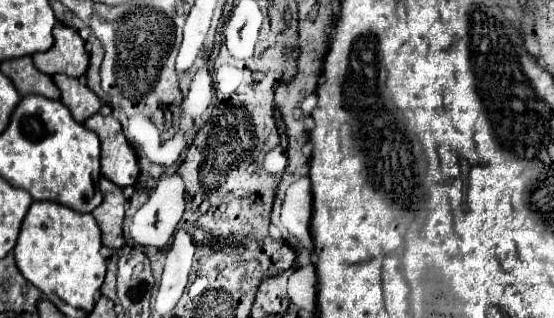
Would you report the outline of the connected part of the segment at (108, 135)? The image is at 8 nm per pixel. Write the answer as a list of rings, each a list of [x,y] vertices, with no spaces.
[[[93,114],[83,126],[93,130],[101,140],[101,174],[121,188],[131,186],[139,176],[139,164],[135,150],[123,136],[119,120],[113,114]]]

